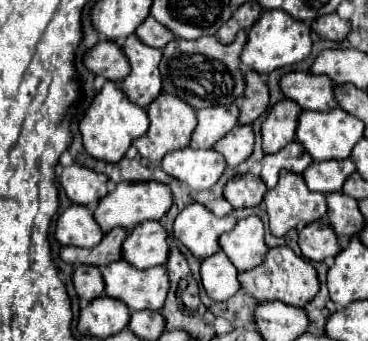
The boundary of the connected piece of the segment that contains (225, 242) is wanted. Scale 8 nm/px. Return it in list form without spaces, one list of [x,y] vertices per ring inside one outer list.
[[[247,216],[237,222],[231,232],[219,238],[221,250],[235,264],[237,270],[253,270],[263,264],[269,248],[265,244],[265,228],[259,216]]]

